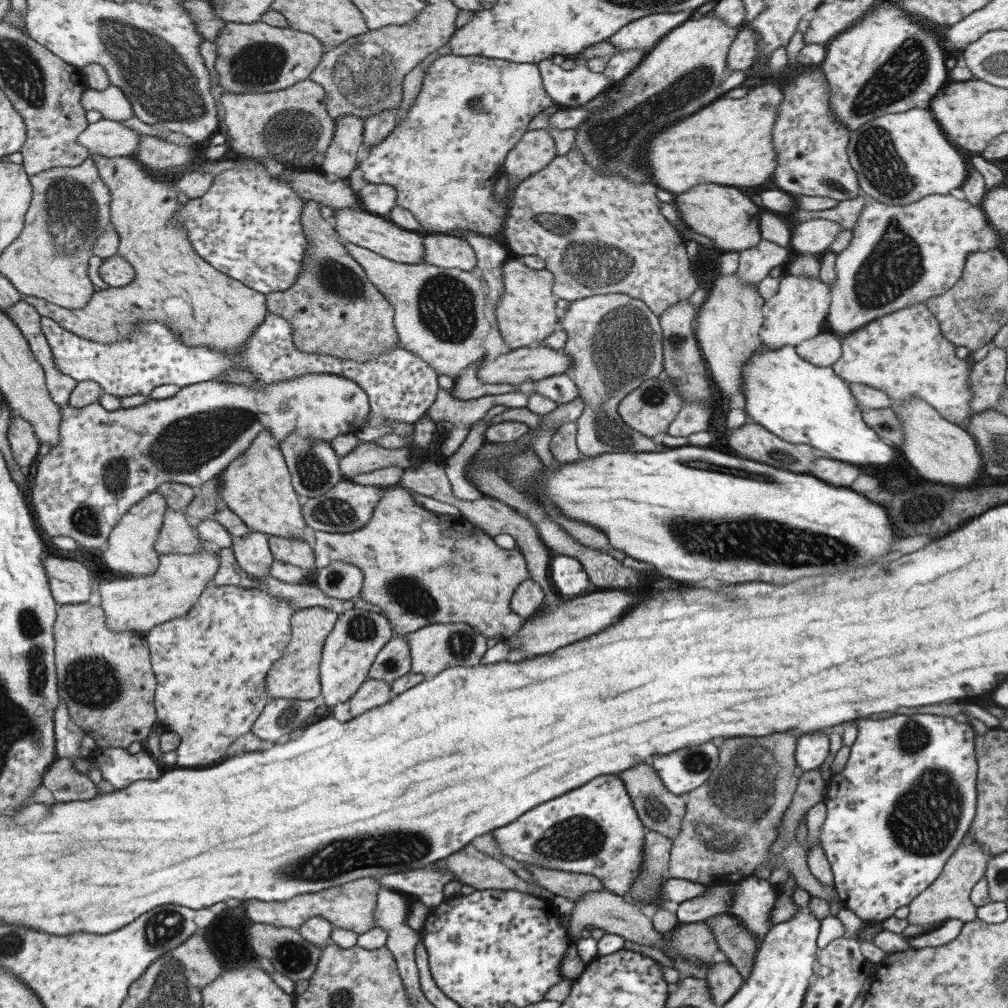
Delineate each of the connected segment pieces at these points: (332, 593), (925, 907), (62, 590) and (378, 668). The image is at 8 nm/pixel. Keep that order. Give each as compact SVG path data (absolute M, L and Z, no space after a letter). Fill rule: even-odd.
M329 562L325 568L314 570L317 574L315 587L329 598L352 600L360 594L363 576L361 570L347 562Z
M963 839L945 861L940 875L909 902L907 923L926 929L949 919L957 919L963 924L975 920L977 907L969 900L970 890L979 879L984 878L989 859L990 854L977 841Z
M50 557L42 562L52 599L57 605L84 603L91 592L91 572L75 562Z
M393 634L391 640L375 655L368 670L369 679L392 680L410 672L410 658L407 643L402 635Z

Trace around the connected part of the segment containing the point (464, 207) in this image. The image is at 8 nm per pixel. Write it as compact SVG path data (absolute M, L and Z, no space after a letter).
M439 55L434 58L427 67L421 79L421 88L417 96L408 106L406 113L398 123L394 125L393 130L389 132L383 140L377 142L365 152L365 158L357 162L356 168L361 170L363 180L371 184L388 184L396 190L396 206L412 212L417 221L417 231L419 234L447 234L460 237L464 233L475 233L481 236L489 237L502 233L504 221L508 216L508 200L506 196L501 196L498 200L493 195L493 186L501 170L500 166L504 164L506 154L513 148L513 145L521 138L526 131L527 124L537 114L553 104L549 96L544 92L540 72L536 64L514 63L513 61L499 60L494 58L485 58L484 56L469 55Z

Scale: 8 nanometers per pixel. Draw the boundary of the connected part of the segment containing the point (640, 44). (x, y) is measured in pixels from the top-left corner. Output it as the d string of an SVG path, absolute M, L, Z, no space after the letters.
M687 9L682 12L643 16L625 24L625 27L604 41L612 44L617 51L642 48L647 52L661 37L686 22L691 14L691 10Z

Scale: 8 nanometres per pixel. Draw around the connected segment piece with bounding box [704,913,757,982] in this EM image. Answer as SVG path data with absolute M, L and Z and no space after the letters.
M717 914L704 922L711 930L715 944L726 959L736 968L744 982L752 970L756 955L755 940L743 926L738 926L737 920L725 914Z

